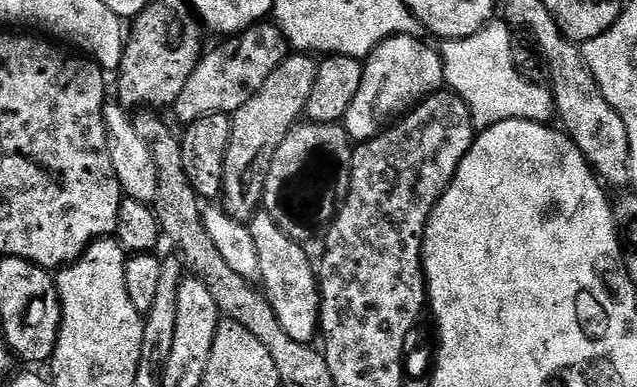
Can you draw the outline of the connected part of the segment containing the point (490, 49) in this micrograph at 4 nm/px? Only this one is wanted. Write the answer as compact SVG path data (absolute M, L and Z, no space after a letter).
M494 18L467 38L444 41L440 49L445 84L453 87L450 89L469 105L469 115L481 130L504 120L531 120L534 124L545 124L555 116L552 91L532 84L513 65L509 32L510 25L504 19Z

